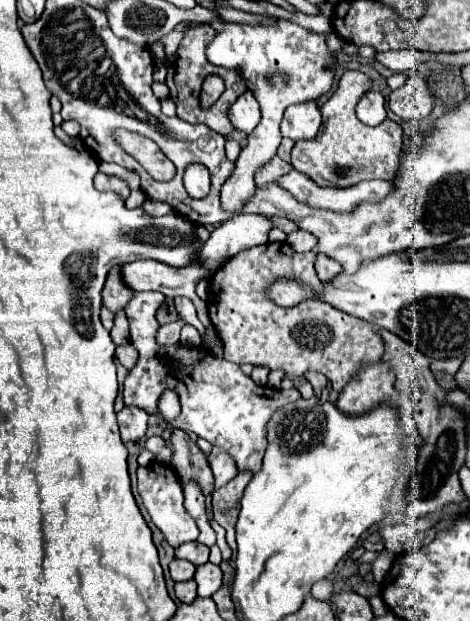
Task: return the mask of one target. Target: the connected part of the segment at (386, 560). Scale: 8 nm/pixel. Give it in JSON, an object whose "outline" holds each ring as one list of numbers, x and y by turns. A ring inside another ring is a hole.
{"outline":[[382,550,380,556,372,562,372,574,374,574,374,580,378,584,384,580,384,576,388,574,388,570,392,568,392,560,394,560,394,554,388,552,388,550]]}

